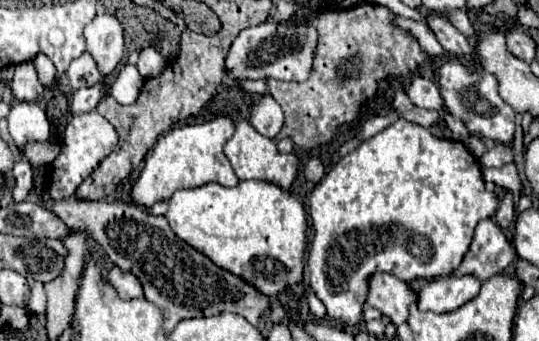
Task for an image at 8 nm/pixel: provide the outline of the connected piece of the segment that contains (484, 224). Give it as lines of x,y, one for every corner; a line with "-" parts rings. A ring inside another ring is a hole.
484,219
476,225
472,245
458,267
458,275
474,275
480,281
502,273
516,259
514,247
506,241
502,229
492,221

